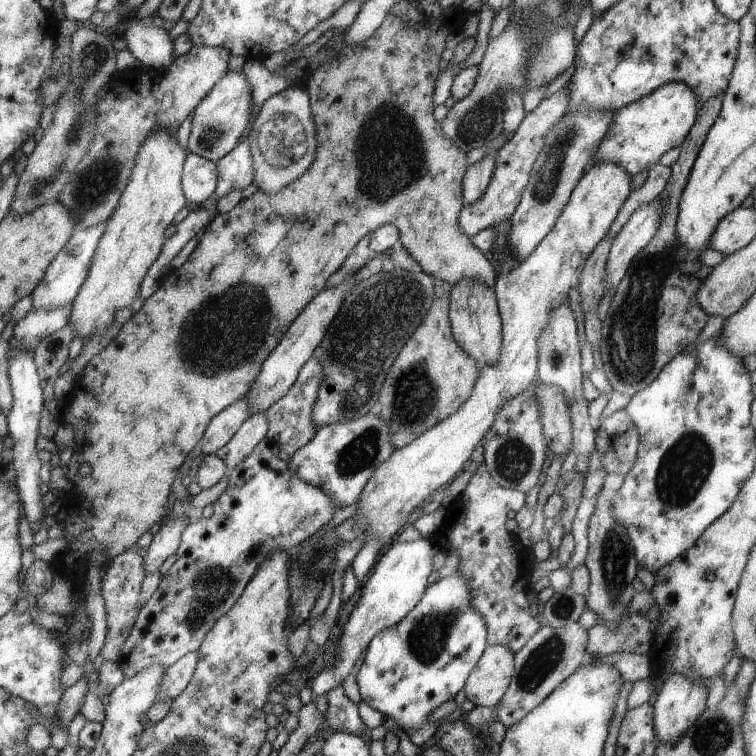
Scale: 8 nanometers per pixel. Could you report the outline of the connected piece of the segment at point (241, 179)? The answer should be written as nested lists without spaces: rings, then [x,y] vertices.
[[[250,140],[241,142],[236,150],[231,150],[220,161],[218,166],[218,188],[216,188],[216,199],[232,191],[244,190],[253,182],[254,165],[252,162],[252,150],[250,150]]]

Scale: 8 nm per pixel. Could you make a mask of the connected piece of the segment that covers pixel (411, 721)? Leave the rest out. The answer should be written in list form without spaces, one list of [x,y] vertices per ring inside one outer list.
[[[454,573],[430,584],[420,604],[408,613],[397,625],[381,630],[370,641],[364,662],[358,670],[356,682],[361,700],[368,706],[383,714],[389,725],[400,726],[402,730],[418,730],[429,720],[430,712],[442,704],[454,699],[454,696],[465,688],[466,678],[477,666],[490,645],[488,624],[482,614],[470,606],[470,588],[462,576]]]

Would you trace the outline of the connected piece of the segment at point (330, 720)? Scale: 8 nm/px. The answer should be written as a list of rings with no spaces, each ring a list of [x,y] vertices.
[[[342,685],[332,692],[325,694],[328,700],[328,709],[324,712],[322,727],[315,733],[320,739],[326,739],[333,732],[348,732],[348,734],[369,734],[368,729],[358,715],[358,704],[352,702]]]

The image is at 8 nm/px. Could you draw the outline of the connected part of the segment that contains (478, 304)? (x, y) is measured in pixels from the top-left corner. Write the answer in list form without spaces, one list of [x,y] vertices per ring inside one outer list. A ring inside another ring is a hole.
[[[466,278],[451,286],[449,320],[452,322],[453,337],[465,349],[480,368],[494,366],[502,356],[504,344],[504,328],[501,322],[500,307],[498,306],[497,293],[494,288],[486,283]]]

